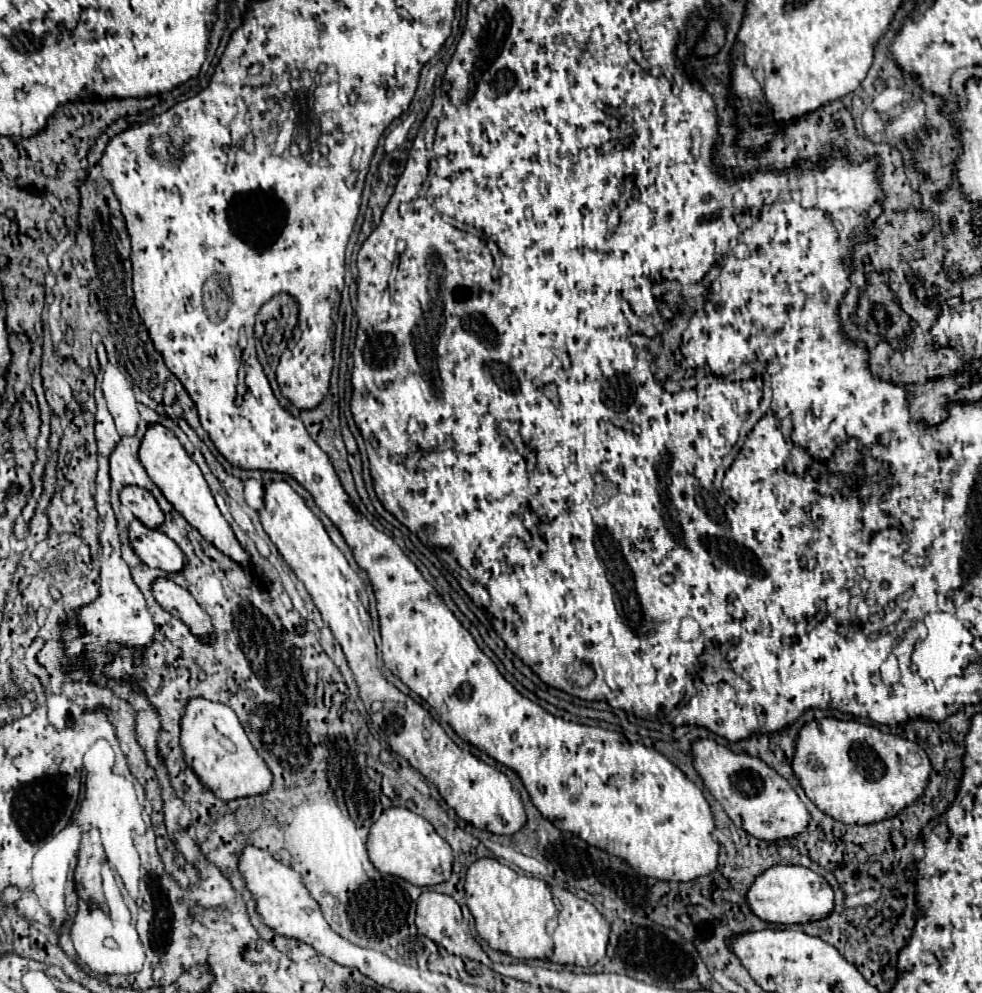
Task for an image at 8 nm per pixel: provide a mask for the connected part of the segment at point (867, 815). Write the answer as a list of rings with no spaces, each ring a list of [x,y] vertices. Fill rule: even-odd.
[[[824,717],[808,721],[798,737],[792,761],[806,797],[826,815],[842,823],[876,823],[898,815],[926,789],[932,773],[926,751],[908,739],[882,733],[874,725]]]

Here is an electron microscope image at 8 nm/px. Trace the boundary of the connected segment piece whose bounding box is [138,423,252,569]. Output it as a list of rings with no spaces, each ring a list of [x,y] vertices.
[[[160,423],[148,425],[148,429],[144,433],[144,439],[140,443],[140,449],[138,449],[138,457],[140,457],[140,463],[146,469],[148,477],[156,483],[156,487],[164,493],[164,497],[174,505],[174,509],[192,527],[196,527],[200,531],[200,535],[204,539],[208,539],[210,543],[214,543],[224,555],[232,557],[242,567],[246,567],[246,569],[252,567],[248,553],[240,547],[238,539],[232,533],[232,527],[222,517],[222,513],[220,513],[220,509],[218,509],[218,505],[216,505],[216,501],[214,501],[214,497],[210,493],[210,487],[208,487],[208,483],[206,483],[200,467],[188,457],[188,453],[180,445],[178,437],[170,429],[166,429]]]

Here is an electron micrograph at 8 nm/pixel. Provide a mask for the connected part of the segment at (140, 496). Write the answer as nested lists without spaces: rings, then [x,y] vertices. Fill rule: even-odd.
[[[128,485],[120,493],[120,503],[124,507],[130,507],[134,517],[138,517],[150,529],[160,527],[162,521],[164,521],[164,513],[162,513],[162,509],[158,507],[156,499],[152,497],[152,493],[148,489]]]

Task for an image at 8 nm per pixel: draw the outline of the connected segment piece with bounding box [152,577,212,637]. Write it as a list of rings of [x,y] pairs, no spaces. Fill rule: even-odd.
[[[160,577],[152,585],[152,593],[154,593],[156,603],[168,613],[172,613],[174,617],[182,619],[192,629],[194,635],[208,637],[208,633],[212,631],[210,617],[204,609],[200,609],[200,605],[184,587],[176,585],[168,577]]]

